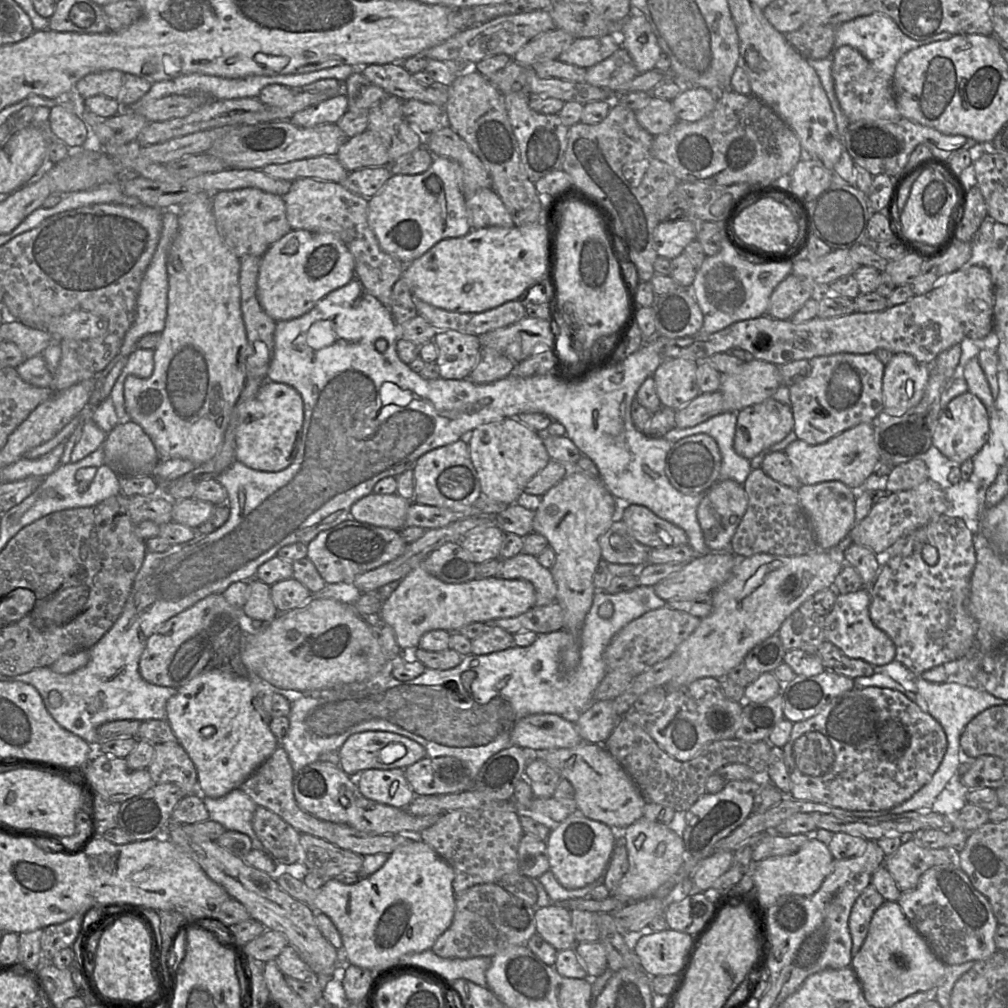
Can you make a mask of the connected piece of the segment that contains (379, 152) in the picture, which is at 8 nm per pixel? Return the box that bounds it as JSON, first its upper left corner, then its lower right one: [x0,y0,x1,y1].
[336,129,390,172]

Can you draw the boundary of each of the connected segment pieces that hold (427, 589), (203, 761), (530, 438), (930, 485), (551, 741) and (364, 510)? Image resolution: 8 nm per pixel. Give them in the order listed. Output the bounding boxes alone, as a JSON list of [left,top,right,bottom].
[[379,565,535,653],[166,668,278,799],[466,418,551,505],[849,480,949,556],[511,714,582,750],[350,493,412,530]]

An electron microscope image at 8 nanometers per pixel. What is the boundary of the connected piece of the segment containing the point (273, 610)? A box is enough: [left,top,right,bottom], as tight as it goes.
[239,578,279,621]

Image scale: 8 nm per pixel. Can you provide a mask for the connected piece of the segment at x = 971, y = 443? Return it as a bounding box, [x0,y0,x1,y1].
[932,391,989,465]

